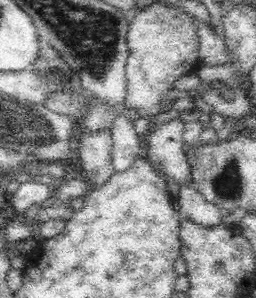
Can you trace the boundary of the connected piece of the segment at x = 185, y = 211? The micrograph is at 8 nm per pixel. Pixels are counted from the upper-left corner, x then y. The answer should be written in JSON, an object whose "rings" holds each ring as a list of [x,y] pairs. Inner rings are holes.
{"rings":[[[180,184],[178,194],[178,211],[181,218],[203,225],[207,228],[221,225],[219,207],[209,203],[202,193],[191,185]]]}

